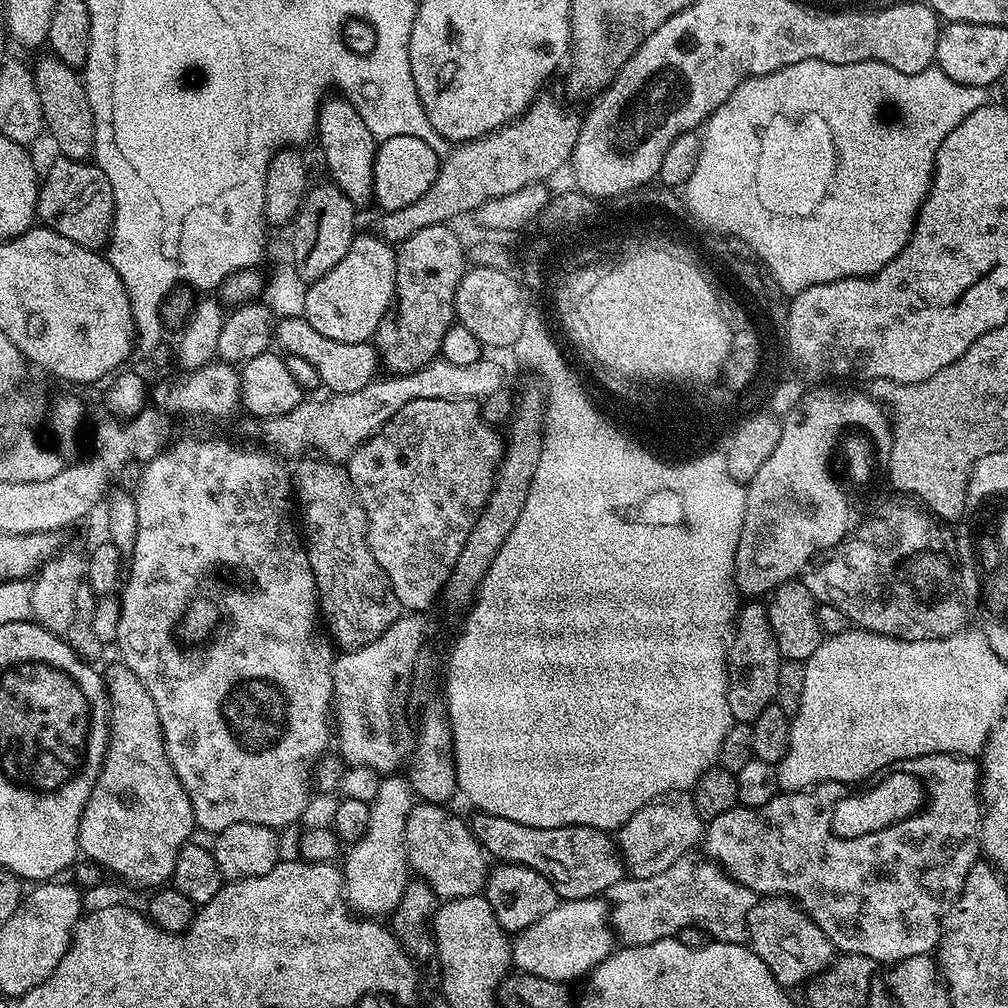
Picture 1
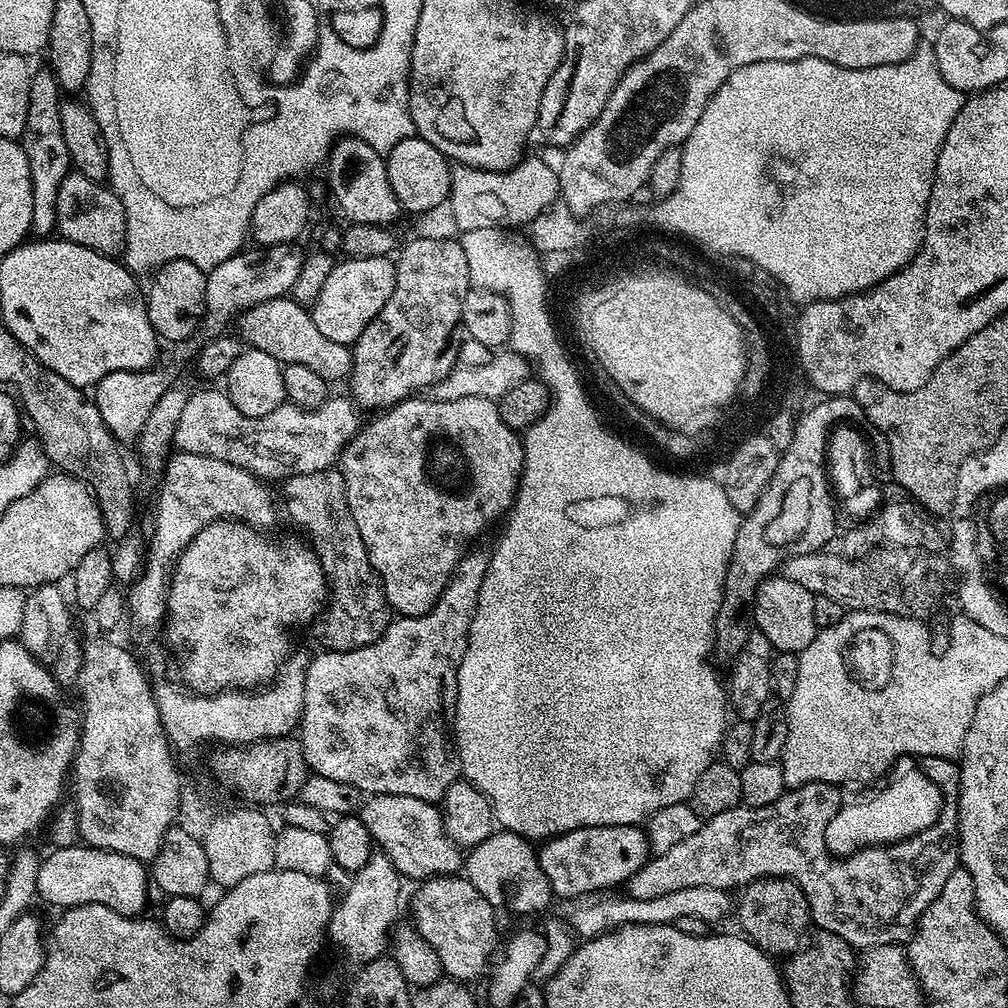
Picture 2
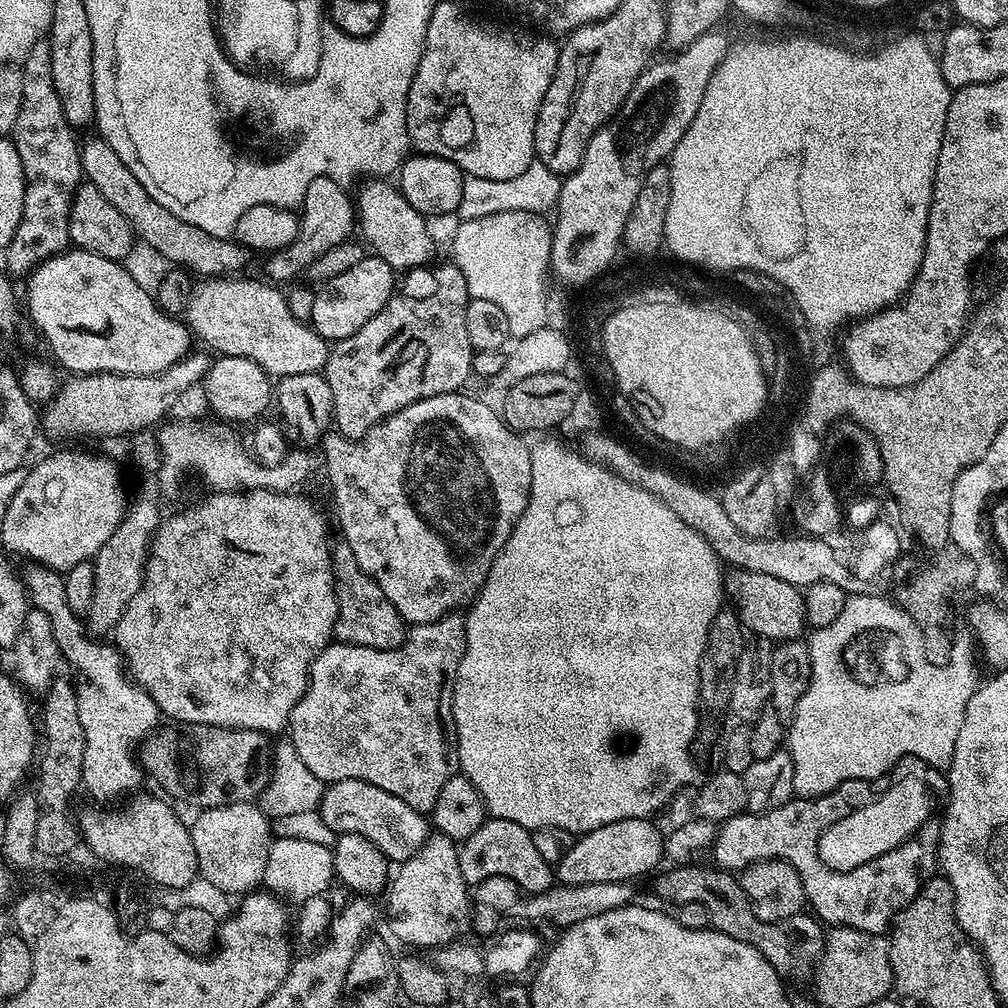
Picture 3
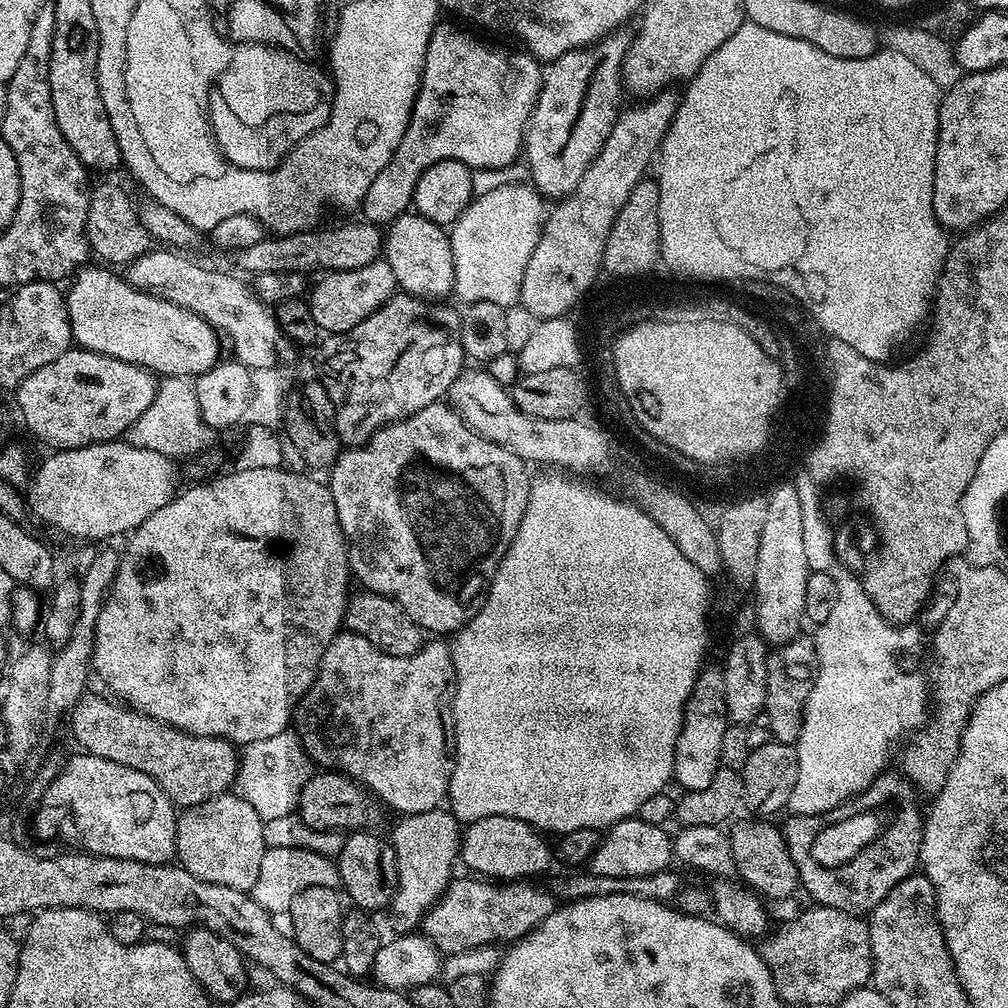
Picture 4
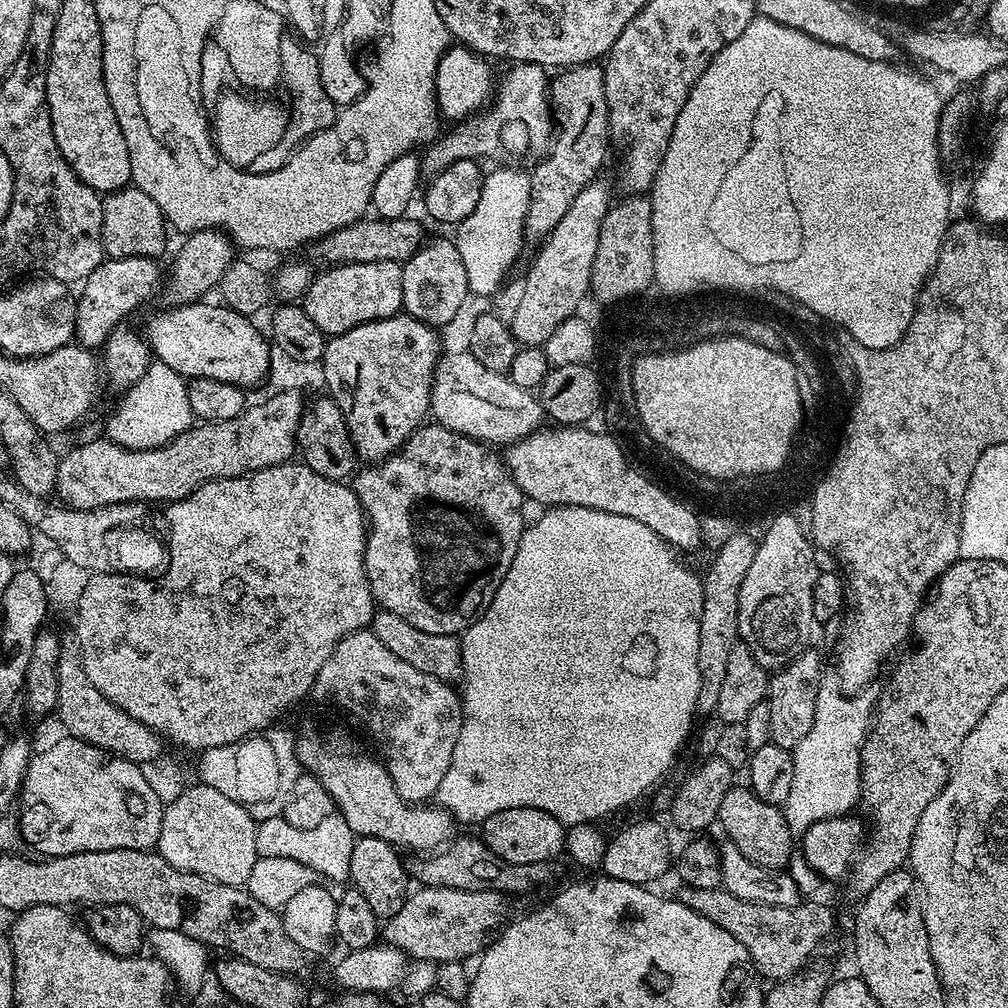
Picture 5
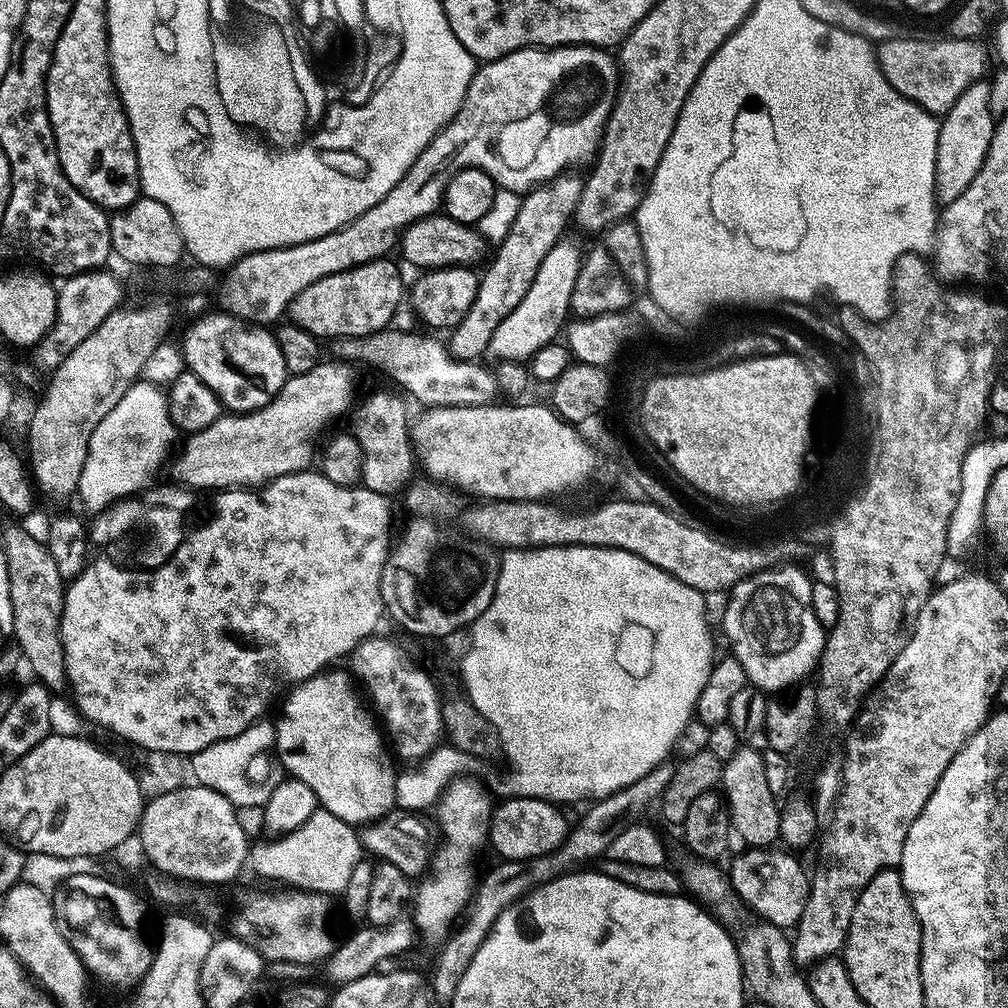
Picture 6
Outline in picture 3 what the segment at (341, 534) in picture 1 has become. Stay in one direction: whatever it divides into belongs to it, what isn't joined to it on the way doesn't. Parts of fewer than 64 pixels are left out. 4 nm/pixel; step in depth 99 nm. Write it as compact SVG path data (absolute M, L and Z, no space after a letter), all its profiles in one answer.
M343 542L333 543L332 573L334 574L334 590L338 598L338 618L334 622L333 637L339 643L366 646L374 650L390 650L404 643L406 621L398 614L398 610L382 594L378 582L358 566L358 558L354 558L354 550Z

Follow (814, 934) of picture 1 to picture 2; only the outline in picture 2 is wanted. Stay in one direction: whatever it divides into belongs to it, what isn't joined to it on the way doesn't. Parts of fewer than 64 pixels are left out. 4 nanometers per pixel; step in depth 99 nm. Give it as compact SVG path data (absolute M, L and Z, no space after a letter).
M767 876L745 886L739 896L739 931L747 939L773 958L787 957L801 947L800 939L810 929L812 911L808 909L806 894L793 880L787 880L785 876Z

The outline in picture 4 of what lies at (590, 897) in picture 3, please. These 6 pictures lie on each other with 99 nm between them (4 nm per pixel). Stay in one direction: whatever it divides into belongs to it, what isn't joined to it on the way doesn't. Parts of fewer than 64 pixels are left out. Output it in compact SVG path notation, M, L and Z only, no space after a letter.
M460 878L453 879L449 884L448 889L440 895L440 899L436 901L435 906L424 916L424 923L422 925L423 935L440 950L441 953L447 954L447 952L468 952L471 948L484 948L487 944L496 944L499 940L508 940L507 942L515 942L522 939L522 937L528 932L533 932L538 925L546 918L550 918L550 914L555 912L558 907L558 901L555 896L547 887L535 888L535 883L532 882L489 882L484 878L468 878L472 880L460 880Z

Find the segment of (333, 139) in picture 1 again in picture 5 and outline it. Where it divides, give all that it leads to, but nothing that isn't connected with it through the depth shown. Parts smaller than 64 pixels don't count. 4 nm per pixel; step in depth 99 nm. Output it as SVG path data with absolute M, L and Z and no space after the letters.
M451 239L425 243L402 264L403 311L424 324L441 326L448 324L470 300L466 282L466 265Z

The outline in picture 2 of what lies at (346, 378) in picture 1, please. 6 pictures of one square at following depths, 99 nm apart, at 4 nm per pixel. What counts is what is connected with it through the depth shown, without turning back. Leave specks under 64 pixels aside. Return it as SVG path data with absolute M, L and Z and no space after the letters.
M281 298L262 302L253 308L246 309L239 317L238 335L249 348L257 348L270 354L281 365L297 364L314 370L314 374L322 374L329 382L343 381L352 370L352 350L349 345L330 342L314 326L314 318L309 309L303 308L297 300Z

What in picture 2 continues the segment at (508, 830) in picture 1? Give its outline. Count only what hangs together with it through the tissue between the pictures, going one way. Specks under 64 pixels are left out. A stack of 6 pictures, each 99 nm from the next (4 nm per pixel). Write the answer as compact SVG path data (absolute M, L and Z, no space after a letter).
M590 826L553 836L538 848L540 865L557 897L584 896L588 893L607 893L616 890L620 884L627 885L628 879L650 859L648 833L643 827Z

